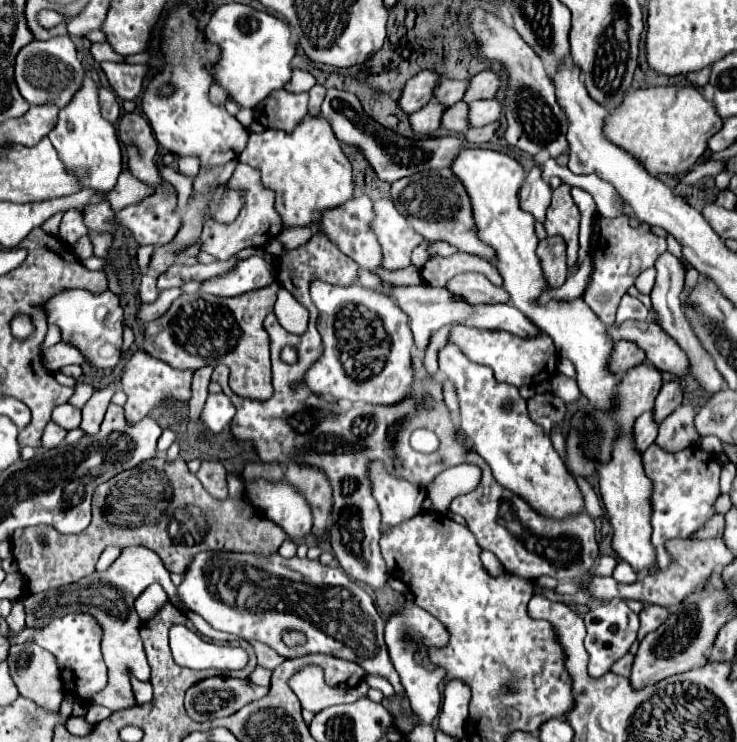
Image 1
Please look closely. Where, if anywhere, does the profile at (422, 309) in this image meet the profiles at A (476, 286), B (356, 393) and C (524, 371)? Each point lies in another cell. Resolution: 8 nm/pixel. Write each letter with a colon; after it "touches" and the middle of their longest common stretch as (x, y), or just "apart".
A: touches (474, 303)
B: touches (405, 314)
C: touches (497, 329)

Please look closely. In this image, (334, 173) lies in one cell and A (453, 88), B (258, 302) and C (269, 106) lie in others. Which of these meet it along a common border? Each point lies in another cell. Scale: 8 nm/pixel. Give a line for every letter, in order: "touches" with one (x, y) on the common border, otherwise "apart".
A: apart
B: apart
C: touches (287, 131)

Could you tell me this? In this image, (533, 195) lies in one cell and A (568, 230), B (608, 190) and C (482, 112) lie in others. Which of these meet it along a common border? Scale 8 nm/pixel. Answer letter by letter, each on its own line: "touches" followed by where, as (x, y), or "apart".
A: touches (548, 206)
B: touches (541, 175)
C: apart

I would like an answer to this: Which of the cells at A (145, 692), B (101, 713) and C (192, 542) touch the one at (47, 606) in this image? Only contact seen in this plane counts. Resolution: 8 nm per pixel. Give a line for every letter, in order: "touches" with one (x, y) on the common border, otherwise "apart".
A: touches (131, 687)
B: touches (101, 705)
C: touches (152, 551)

